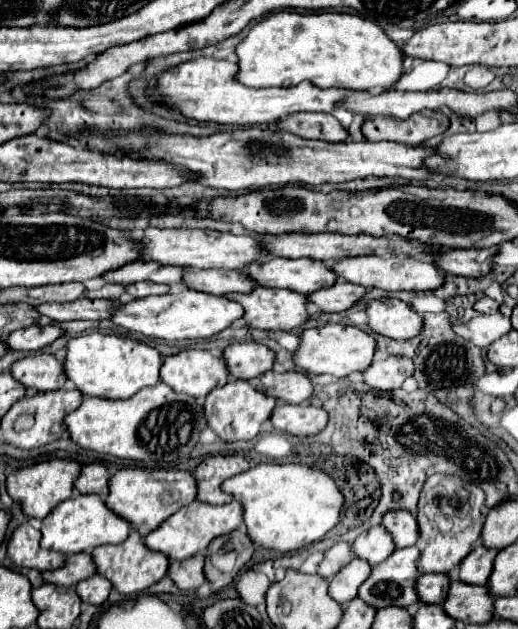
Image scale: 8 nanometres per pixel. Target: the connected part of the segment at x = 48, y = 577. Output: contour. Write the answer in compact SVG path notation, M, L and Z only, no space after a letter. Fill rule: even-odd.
M81 553L81 555L69 555L63 563L63 567L53 569L53 571L45 571L43 573L43 581L45 583L53 583L59 587L75 587L79 581L95 575L95 563L91 559L89 553Z

